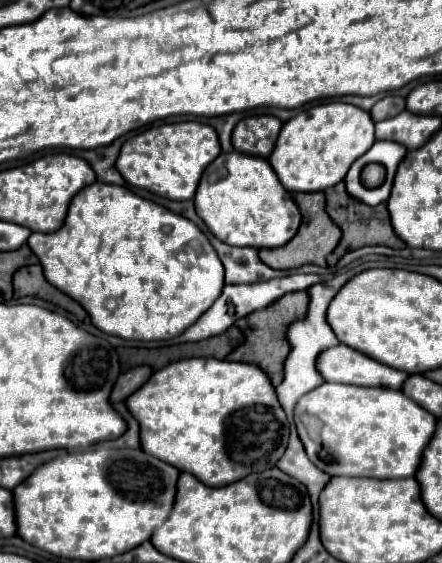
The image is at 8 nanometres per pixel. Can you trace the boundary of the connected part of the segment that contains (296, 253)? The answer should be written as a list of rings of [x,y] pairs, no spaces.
[[[315,192],[315,194],[291,194],[293,200],[297,202],[299,210],[301,210],[301,216],[303,216],[303,222],[297,230],[297,236],[287,242],[285,246],[279,246],[279,248],[263,248],[259,250],[259,258],[263,262],[269,262],[271,268],[277,268],[277,270],[291,270],[291,268],[299,268],[299,266],[305,266],[305,264],[315,264],[315,266],[327,266],[327,256],[335,250],[339,238],[341,238],[341,230],[331,224],[331,218],[327,216],[325,212],[325,196],[323,192]]]

